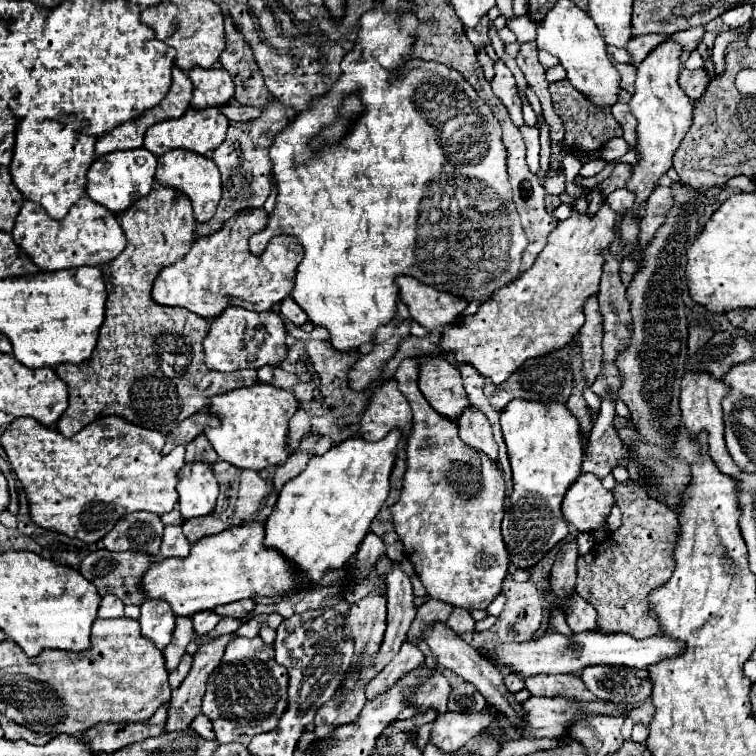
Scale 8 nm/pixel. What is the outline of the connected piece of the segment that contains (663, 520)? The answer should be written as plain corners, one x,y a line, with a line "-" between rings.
636,483
618,485
614,497
624,507
624,525
610,533
606,541
578,559
576,593
598,611
598,627
606,633
626,633
634,639
646,639
662,633
658,617
650,611
648,593
666,583
674,571
674,535
678,535
678,517
666,505
650,499

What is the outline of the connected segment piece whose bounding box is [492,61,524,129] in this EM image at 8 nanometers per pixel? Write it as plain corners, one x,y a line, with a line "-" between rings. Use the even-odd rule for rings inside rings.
502,61
496,63
496,77
492,81
492,91
502,101
502,105
506,107
506,111
510,113
512,123
520,129
524,125
524,119
522,119
522,101
518,97
518,87
514,83
514,77
512,77
512,73
508,71
508,67

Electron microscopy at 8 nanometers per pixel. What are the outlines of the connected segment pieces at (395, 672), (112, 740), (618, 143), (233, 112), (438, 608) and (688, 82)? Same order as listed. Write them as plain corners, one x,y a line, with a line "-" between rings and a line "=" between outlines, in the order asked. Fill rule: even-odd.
402,645
400,653
366,685
366,699
370,701
386,693
394,683
398,683
398,679
402,679
402,675
420,665
424,665
422,651
416,645
=
162,705
146,723
102,723
84,731
80,739
86,739
94,753
114,753
126,745
144,741
154,735
164,733
166,723
166,705
=
618,137
606,142
606,145
602,147
600,153
601,157
604,157
606,161
614,161
614,159
620,159
629,150
628,143
622,137
=
234,103
222,107
220,111
222,111
230,121
240,121
240,123
254,121
254,119
258,119
258,115
262,113
262,111
256,109
256,107
244,107
244,105
234,105
=
428,599
426,603
422,603
416,611
416,619
412,621
412,627
408,631
406,641
414,643
414,641
422,641
424,639
424,629
436,621
446,621
448,615
452,613
454,607
450,607
448,603
436,601
436,599
=
700,67
700,69
696,69
696,71
682,69
678,81
680,81
682,89
686,91
686,95
690,95
690,99
694,101
694,99
698,99
698,97
706,91
708,83
712,81
712,75
710,75
704,67

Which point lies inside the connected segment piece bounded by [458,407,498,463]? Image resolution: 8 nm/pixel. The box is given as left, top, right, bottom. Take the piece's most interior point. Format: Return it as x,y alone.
475,431

